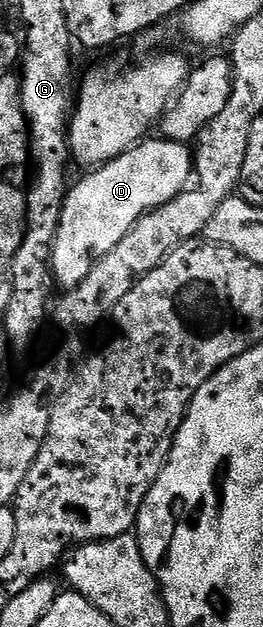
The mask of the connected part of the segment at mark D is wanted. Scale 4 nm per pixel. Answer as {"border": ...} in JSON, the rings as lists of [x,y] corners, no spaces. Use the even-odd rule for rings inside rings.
{"border":[[[145,139],[110,163],[91,170],[69,188],[54,243],[52,275],[61,290],[71,291],[150,211],[170,203],[189,188],[194,177],[194,153],[185,142]]]}

